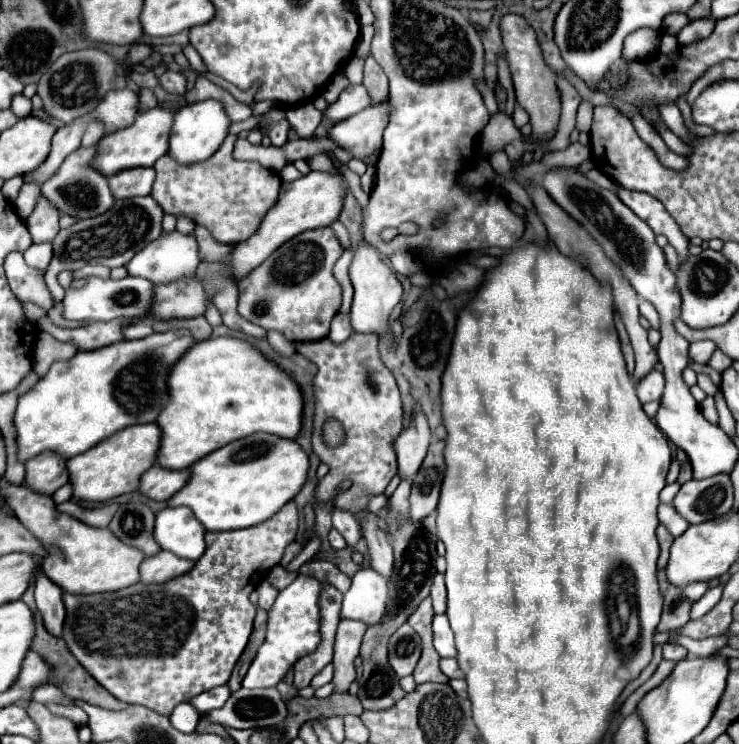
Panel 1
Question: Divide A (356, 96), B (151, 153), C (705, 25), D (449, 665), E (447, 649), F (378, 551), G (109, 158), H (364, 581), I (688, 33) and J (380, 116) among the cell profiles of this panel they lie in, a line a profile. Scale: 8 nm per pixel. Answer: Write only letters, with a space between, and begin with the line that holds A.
A
B G
C I
D
E
F
H
J

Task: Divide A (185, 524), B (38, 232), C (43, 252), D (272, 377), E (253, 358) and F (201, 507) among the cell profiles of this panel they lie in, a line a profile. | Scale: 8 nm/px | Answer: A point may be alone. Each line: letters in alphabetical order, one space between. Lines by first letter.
A
B
C
D E
F

